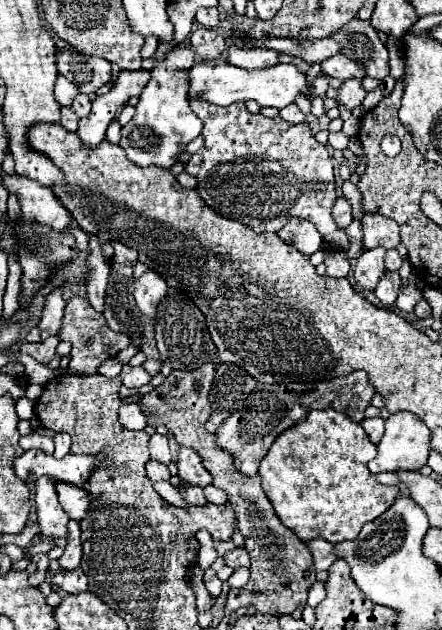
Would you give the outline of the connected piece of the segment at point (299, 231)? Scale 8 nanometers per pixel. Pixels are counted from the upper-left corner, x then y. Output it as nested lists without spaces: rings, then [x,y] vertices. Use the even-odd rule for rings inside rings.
[[[289,218],[289,222],[277,232],[283,242],[295,246],[301,254],[311,256],[317,250],[323,250],[323,238],[313,222],[305,218]]]

